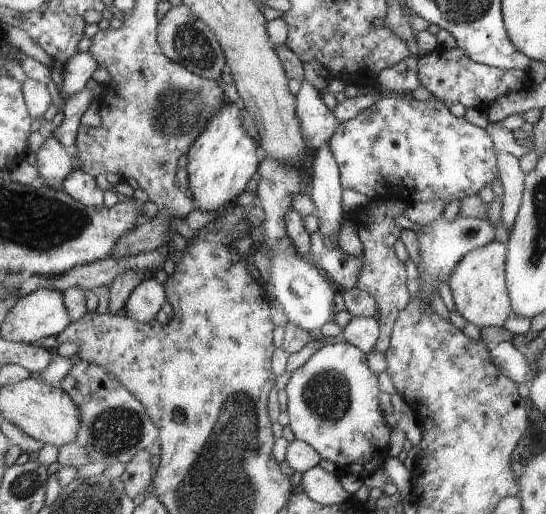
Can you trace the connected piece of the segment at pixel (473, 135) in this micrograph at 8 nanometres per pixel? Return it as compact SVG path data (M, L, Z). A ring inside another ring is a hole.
M390 91L382 93L382 97L379 97L377 102L374 102L369 108L366 108L359 116L348 121L340 122L337 130L334 130L333 136L328 143L340 168L340 183L343 190L349 188L349 190L355 190L359 194L365 194L369 201L399 199L400 201L404 200L409 205L413 205L417 202L429 202L429 200L439 198L447 206L450 202L477 195L483 188L491 186L493 180L498 178L498 159L497 150L489 133L484 128L469 123L465 117L457 118L453 116L449 110L449 105L444 101L437 99L421 101L413 97L406 98L400 94Z

